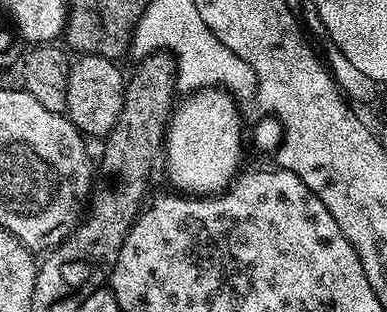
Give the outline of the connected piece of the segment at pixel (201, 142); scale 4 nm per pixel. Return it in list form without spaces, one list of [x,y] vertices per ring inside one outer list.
[[[204,87],[201,91],[190,92],[183,104],[171,112],[165,134],[165,163],[167,179],[176,192],[187,197],[210,197],[230,187],[235,176],[240,174],[239,162],[243,159],[243,119],[239,116],[240,104],[235,96],[217,87]]]

